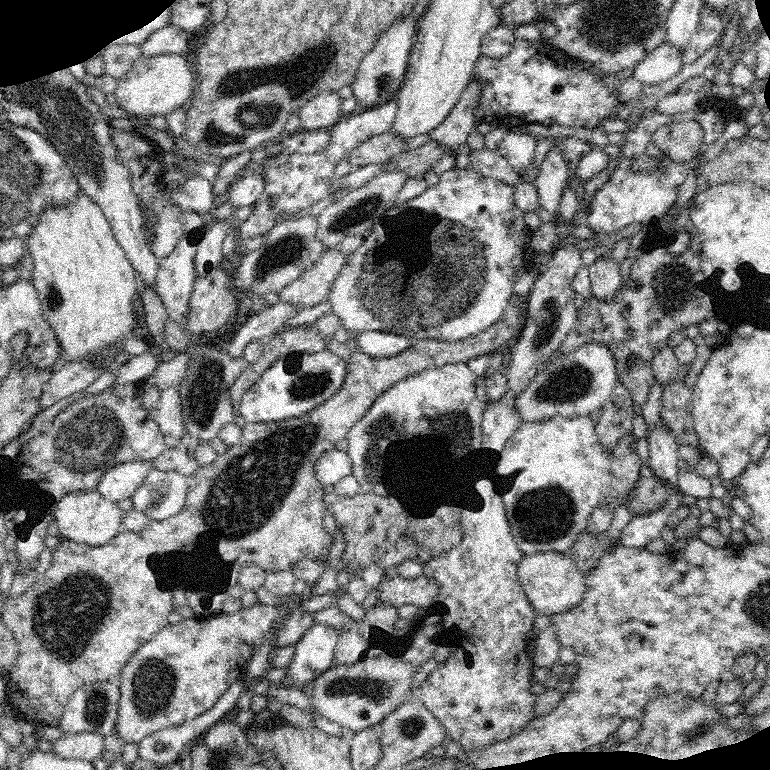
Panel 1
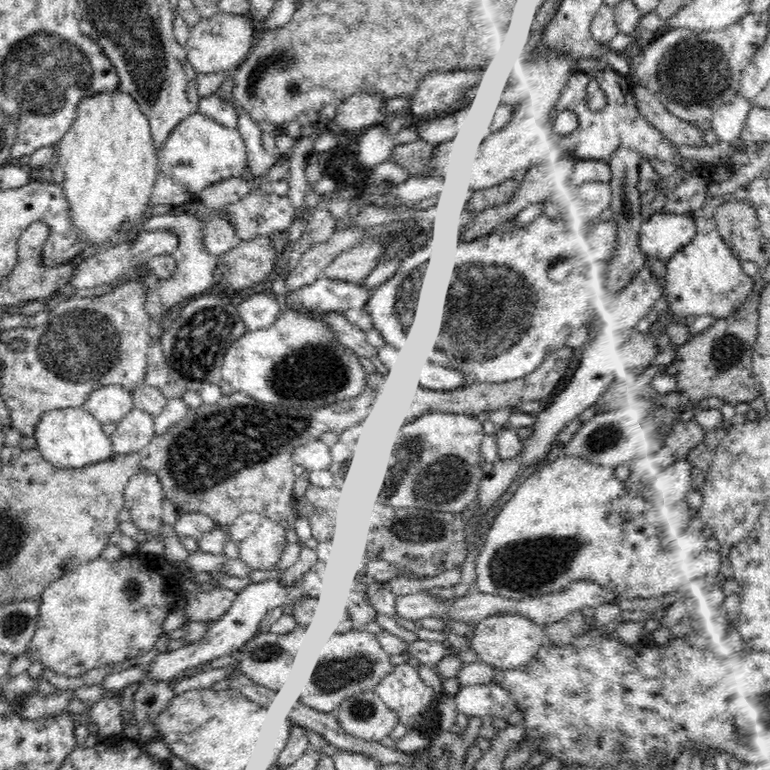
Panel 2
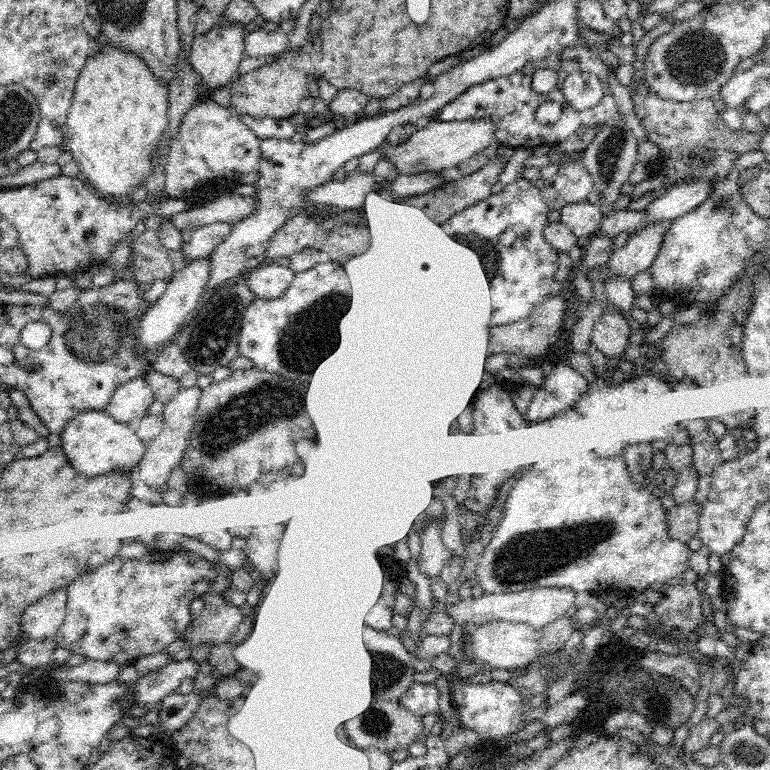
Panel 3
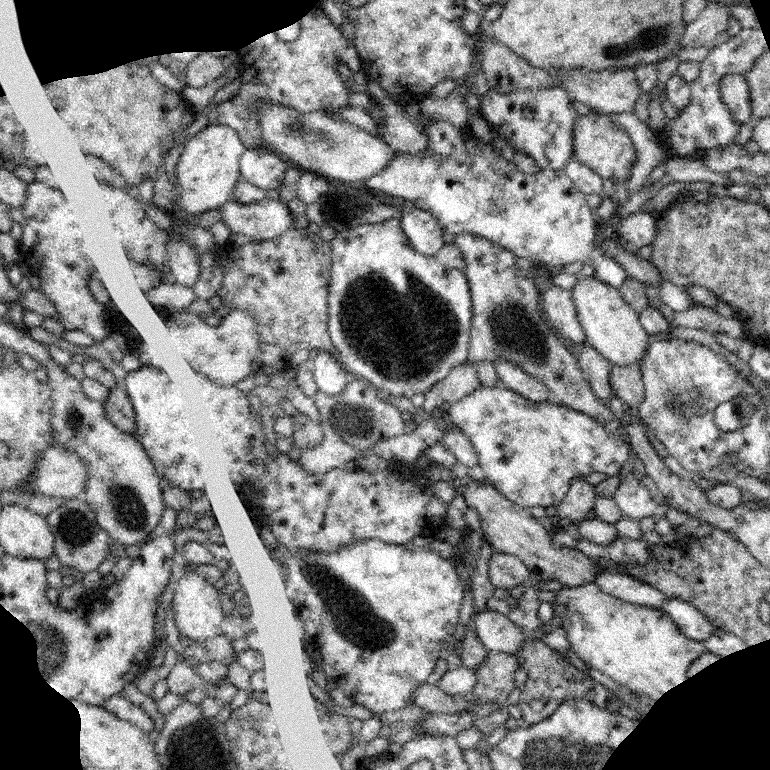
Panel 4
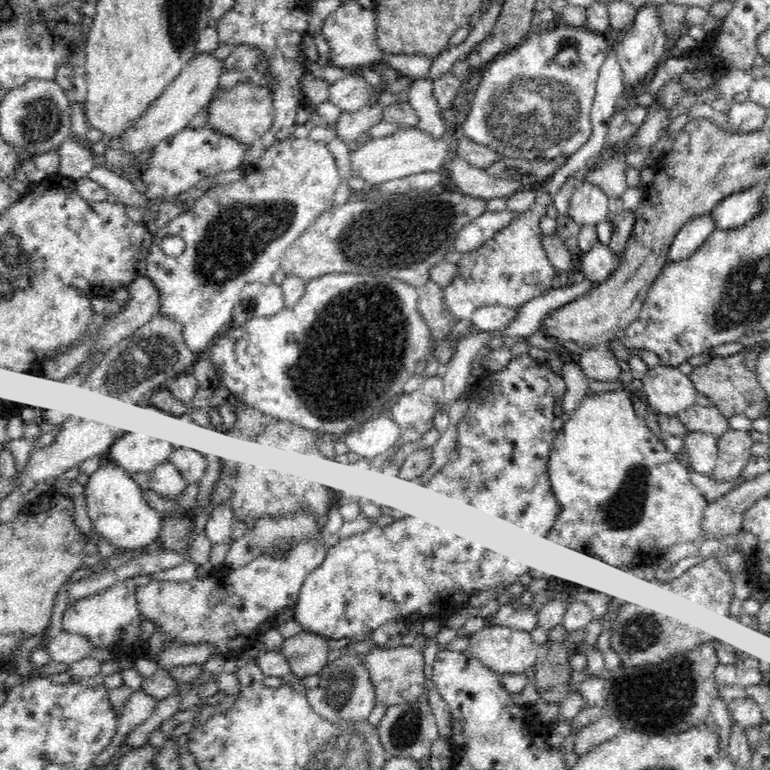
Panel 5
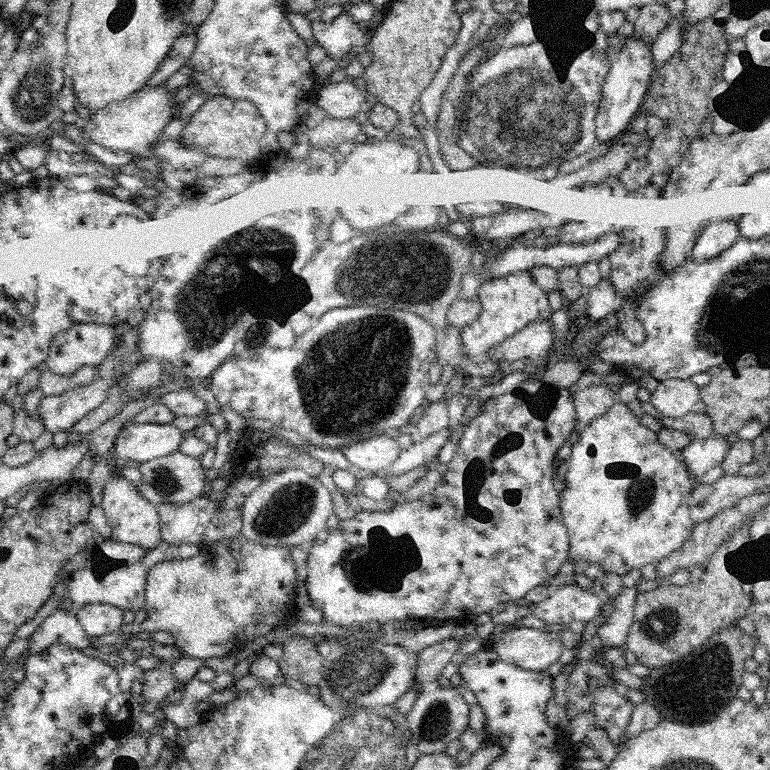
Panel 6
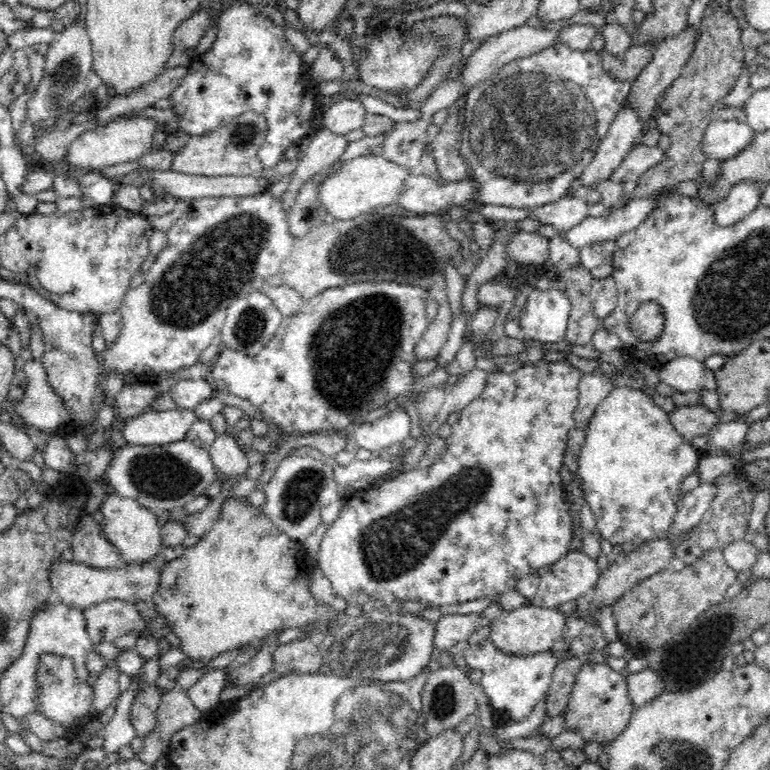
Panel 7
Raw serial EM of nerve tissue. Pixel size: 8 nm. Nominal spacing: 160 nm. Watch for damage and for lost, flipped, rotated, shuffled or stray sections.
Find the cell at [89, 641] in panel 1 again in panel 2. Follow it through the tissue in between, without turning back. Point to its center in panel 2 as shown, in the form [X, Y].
[235, 460]

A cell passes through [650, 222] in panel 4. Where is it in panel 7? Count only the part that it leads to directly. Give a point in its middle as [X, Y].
[349, 114]

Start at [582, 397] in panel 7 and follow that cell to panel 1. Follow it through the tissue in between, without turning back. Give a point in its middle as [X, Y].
[606, 279]

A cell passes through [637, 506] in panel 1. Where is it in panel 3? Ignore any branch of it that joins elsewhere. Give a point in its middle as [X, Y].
[683, 521]

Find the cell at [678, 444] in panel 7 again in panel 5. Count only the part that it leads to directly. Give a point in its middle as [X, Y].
[624, 494]

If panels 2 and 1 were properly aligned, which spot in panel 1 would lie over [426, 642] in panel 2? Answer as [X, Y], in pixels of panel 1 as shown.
[477, 622]

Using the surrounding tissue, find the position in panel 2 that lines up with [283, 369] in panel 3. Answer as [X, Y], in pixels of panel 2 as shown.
[265, 404]

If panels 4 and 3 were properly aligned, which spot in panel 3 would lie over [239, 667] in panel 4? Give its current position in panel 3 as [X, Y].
[587, 625]

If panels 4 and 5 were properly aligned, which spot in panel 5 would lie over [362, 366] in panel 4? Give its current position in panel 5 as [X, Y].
[366, 402]

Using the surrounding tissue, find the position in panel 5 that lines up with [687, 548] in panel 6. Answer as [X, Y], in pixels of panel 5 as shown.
[691, 532]

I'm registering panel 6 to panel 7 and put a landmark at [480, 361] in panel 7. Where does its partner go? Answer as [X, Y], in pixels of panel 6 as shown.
[481, 382]

